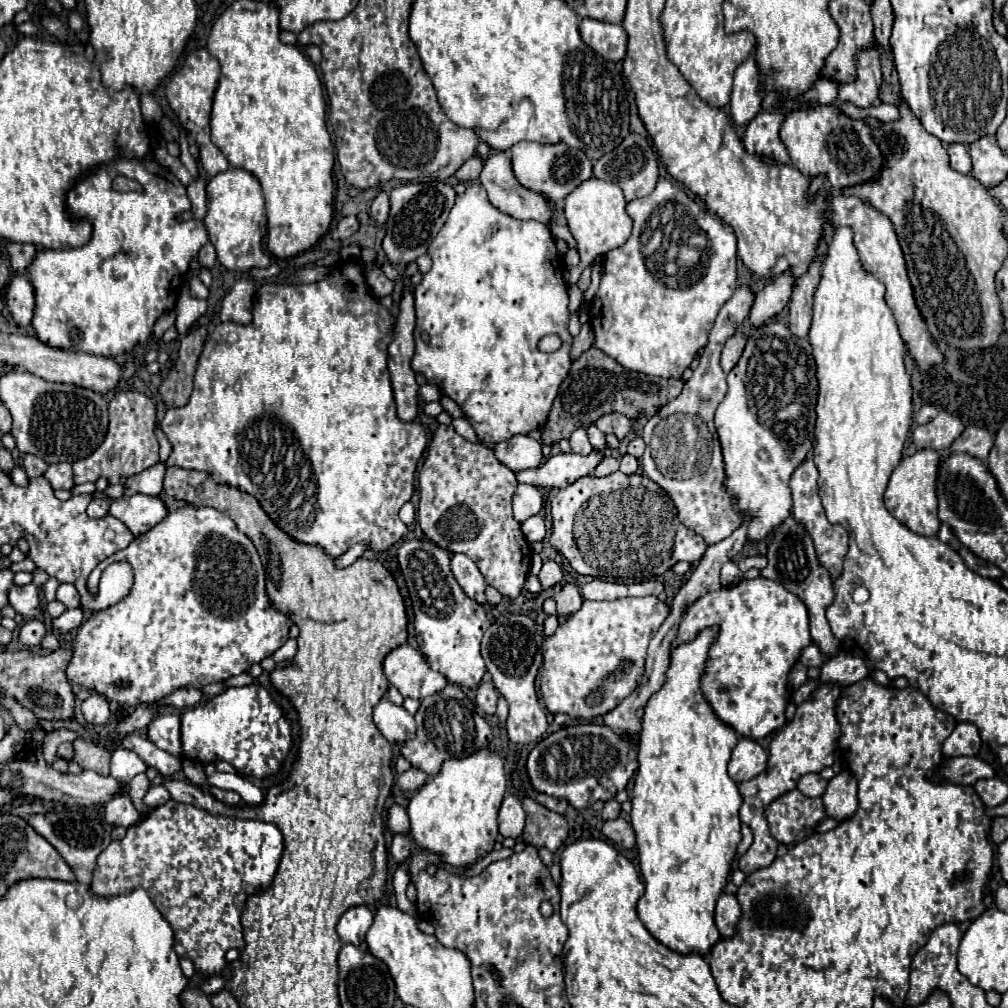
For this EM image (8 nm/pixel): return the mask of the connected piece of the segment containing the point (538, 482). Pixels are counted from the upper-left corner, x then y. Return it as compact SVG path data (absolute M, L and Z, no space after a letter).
M598 450L590 452L588 456L580 456L574 452L558 454L558 456L550 456L538 468L520 470L516 478L522 484L532 484L538 488L566 488L578 478L588 476L598 466L600 460L602 454Z

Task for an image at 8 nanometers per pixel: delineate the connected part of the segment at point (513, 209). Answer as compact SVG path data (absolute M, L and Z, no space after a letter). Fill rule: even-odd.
M492 152L490 154L490 158L484 162L484 170L480 174L480 182L486 188L490 202L498 210L502 210L502 212L506 212L510 216L516 216L518 220L540 220L544 224L548 224L552 220L552 212L546 206L548 200L544 196L540 196L538 192L532 192L532 190L520 186L520 182L516 180L516 176L512 172L512 166L510 166L508 152Z

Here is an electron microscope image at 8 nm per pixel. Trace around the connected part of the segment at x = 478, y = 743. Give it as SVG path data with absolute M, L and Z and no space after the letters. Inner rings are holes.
M448 684L444 690L420 702L420 708L416 712L416 724L418 734L414 740L402 744L402 756L408 758L414 768L424 770L428 776L436 776L444 760L466 758L492 742L492 728L476 712L472 700L454 684Z

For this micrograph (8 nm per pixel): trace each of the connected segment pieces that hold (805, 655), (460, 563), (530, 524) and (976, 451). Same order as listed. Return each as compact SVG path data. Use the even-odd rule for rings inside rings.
M814 642L810 646L806 646L806 648L802 648L802 652L800 652L800 662L804 666L820 668L820 664L824 664L824 660L826 660L826 656L820 652L820 648Z
M454 554L452 556L452 574L458 580L460 588L466 592L468 598L476 600L478 604L486 602L484 590L486 590L486 580L480 574L478 566L464 554Z
M532 516L522 524L522 532L526 536L528 542L536 542L536 540L544 540L546 538L546 524L542 520L542 516Z
M966 426L964 432L950 444L946 454L970 454L978 460L986 460L988 452L994 444L994 436L986 428L976 428L976 426Z

